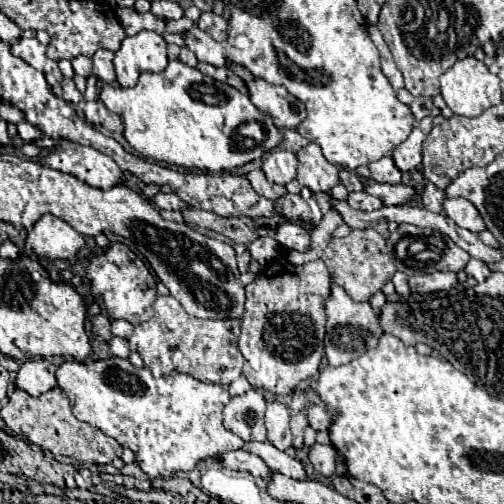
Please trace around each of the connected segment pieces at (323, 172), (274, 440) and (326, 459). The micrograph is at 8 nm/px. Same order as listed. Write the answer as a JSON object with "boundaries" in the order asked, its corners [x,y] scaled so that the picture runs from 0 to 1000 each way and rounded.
{"boundaries":[[[[613,286],[601,298],[593,298],[589,317],[589,361],[597,369],[609,369],[617,381],[653,381],[661,369],[673,365],[669,329],[645,317],[629,286]]],[[[534,798],[526,813],[526,849],[530,873],[554,889],[577,889],[577,849],[573,849],[573,813],[558,798]]],[[[625,881],[613,893],[613,913],[633,940],[641,940],[641,944],[661,944],[665,940],[665,889],[661,885]]]]}

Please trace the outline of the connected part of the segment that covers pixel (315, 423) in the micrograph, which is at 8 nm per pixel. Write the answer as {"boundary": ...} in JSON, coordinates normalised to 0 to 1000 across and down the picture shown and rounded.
{"boundary":[[[613,806],[613,845],[621,845],[625,853],[649,853],[657,845],[657,833],[661,833],[661,821],[641,810],[641,806]]]}

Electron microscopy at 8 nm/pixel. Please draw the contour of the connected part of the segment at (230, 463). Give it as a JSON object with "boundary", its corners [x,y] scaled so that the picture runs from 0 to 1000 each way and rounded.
{"boundary":[[[462,893],[462,897],[435,901],[435,913],[438,913],[438,921],[446,929],[458,929],[458,933],[490,933],[502,944],[530,948],[538,940],[538,933],[522,921],[522,913],[514,913],[514,905],[494,901],[486,893]]]}

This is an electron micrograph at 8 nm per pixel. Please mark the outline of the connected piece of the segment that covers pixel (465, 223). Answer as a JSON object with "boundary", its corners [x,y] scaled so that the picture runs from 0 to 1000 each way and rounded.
{"boundary":[[[903,393],[903,397],[883,397],[879,405],[883,425],[915,452],[927,452],[935,460],[958,460],[962,456],[962,440],[950,425],[950,417],[923,393]]]}

